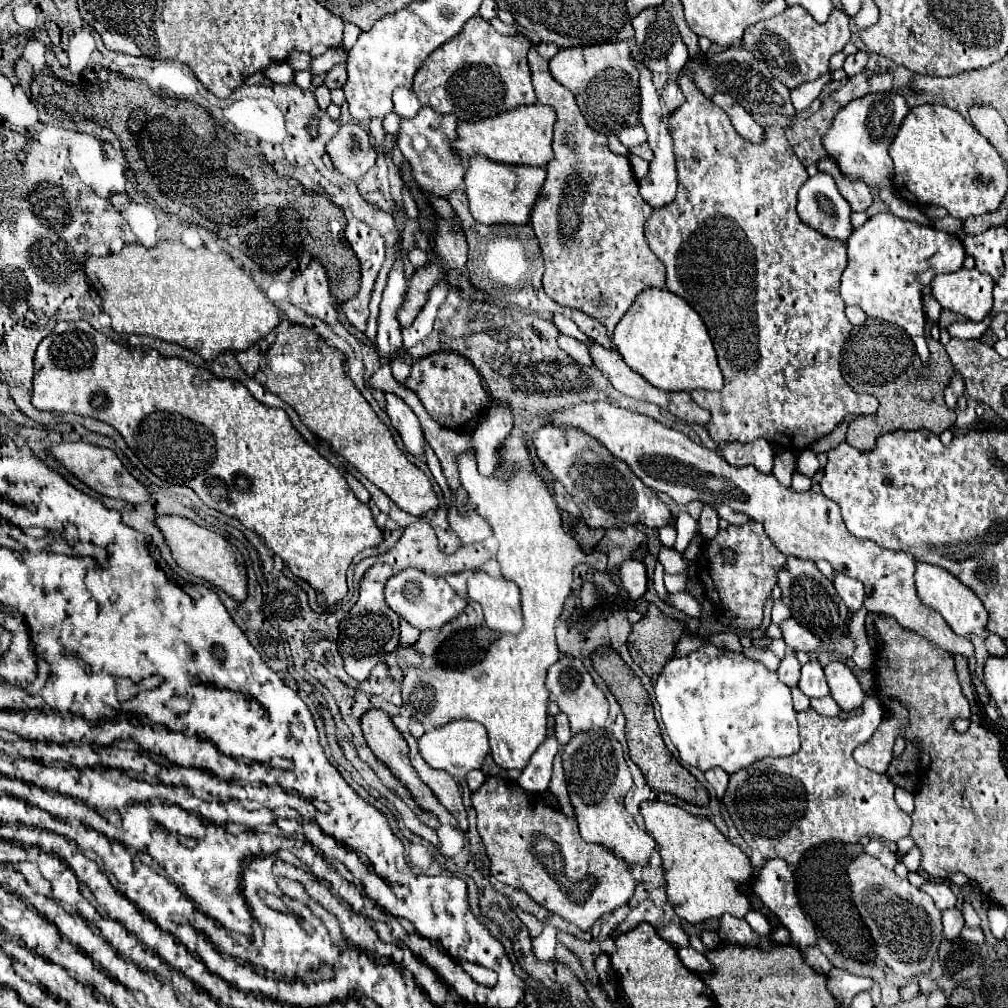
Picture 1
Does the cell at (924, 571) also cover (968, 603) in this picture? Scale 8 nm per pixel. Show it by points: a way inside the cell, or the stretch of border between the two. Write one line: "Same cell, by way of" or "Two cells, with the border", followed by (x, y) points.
Same cell, by way of (968, 602)

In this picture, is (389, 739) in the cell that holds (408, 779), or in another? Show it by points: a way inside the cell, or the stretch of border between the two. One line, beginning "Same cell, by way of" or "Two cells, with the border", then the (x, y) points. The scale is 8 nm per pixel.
Same cell, by way of (395, 759)

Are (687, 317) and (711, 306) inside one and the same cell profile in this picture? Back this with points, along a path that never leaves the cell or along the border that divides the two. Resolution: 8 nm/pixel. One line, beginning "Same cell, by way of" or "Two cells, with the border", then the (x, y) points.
Two cells, with the border (667, 289), (684, 299), (706, 324), (717, 353), (718, 365), (723, 375), (724, 386), (722, 389)

